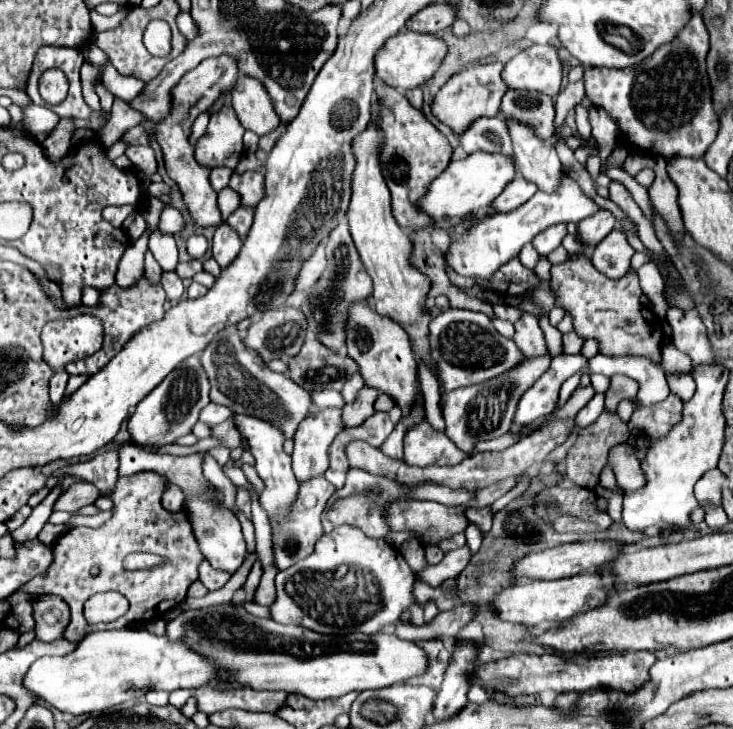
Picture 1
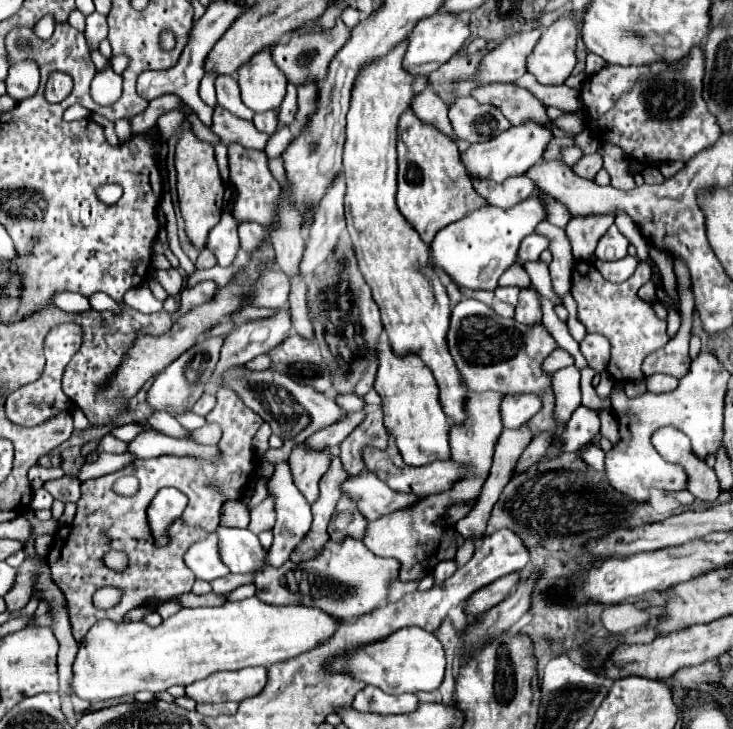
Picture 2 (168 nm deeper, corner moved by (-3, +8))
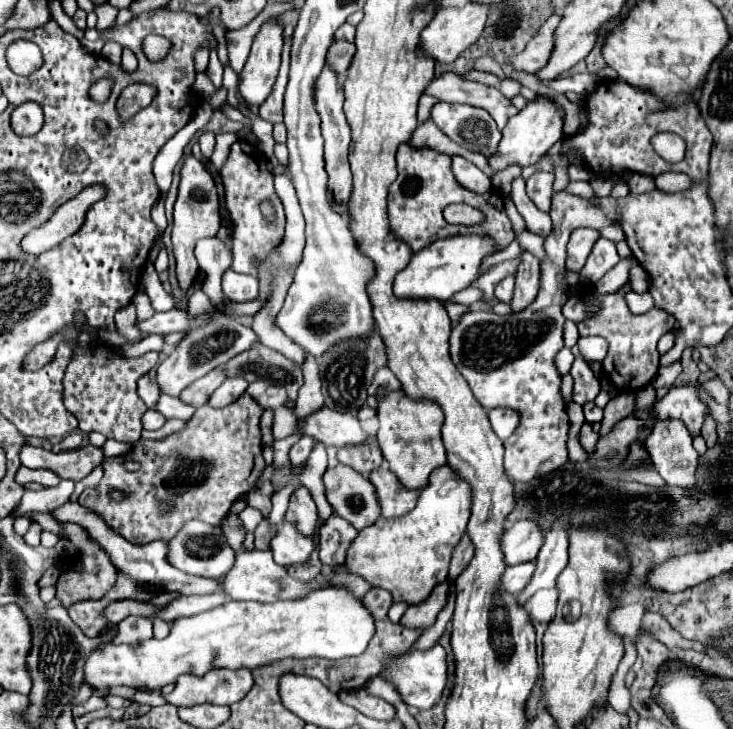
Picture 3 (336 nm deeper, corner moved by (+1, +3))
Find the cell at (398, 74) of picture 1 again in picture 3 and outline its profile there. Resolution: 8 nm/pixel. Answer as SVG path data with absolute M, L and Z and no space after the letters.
M466 3L464 7L440 7L434 15L434 19L428 23L428 27L422 31L422 49L432 55L436 61L452 63L462 51L466 51L470 45L474 45L484 31L484 23L488 19L488 5L484 3Z

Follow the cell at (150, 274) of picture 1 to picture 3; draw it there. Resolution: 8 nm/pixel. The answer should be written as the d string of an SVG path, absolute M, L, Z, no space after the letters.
M141 292L136 293L132 299L132 303L136 308L136 317L140 321L146 321L146 319L150 319L156 313L152 309L152 305L150 305L150 300L146 294L142 294Z

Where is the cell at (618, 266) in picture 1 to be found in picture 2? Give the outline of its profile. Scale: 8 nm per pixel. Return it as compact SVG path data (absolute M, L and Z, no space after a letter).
M610 226L608 232L604 234L604 238L598 242L598 248L596 248L596 256L598 260L620 260L624 258L628 252L628 238L616 228L616 226Z

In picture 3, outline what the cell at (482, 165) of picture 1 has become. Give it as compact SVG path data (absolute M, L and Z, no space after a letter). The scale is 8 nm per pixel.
M538 95L536 99L528 101L526 107L508 121L508 125L504 127L502 141L498 145L498 153L490 157L490 167L502 171L514 163L520 167L534 165L556 141L562 139L562 125L564 125L564 111L556 105L556 101L546 95Z

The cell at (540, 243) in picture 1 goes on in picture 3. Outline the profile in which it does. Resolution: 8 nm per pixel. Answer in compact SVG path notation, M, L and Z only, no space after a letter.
M520 259L500 263L500 265L492 267L488 273L484 273L484 275L476 281L476 287L482 291L482 299L480 299L480 303L482 303L482 305L490 305L490 303L492 303L496 283L498 283L500 279L504 279L506 275L514 275L514 273L516 273L518 263L520 263Z

